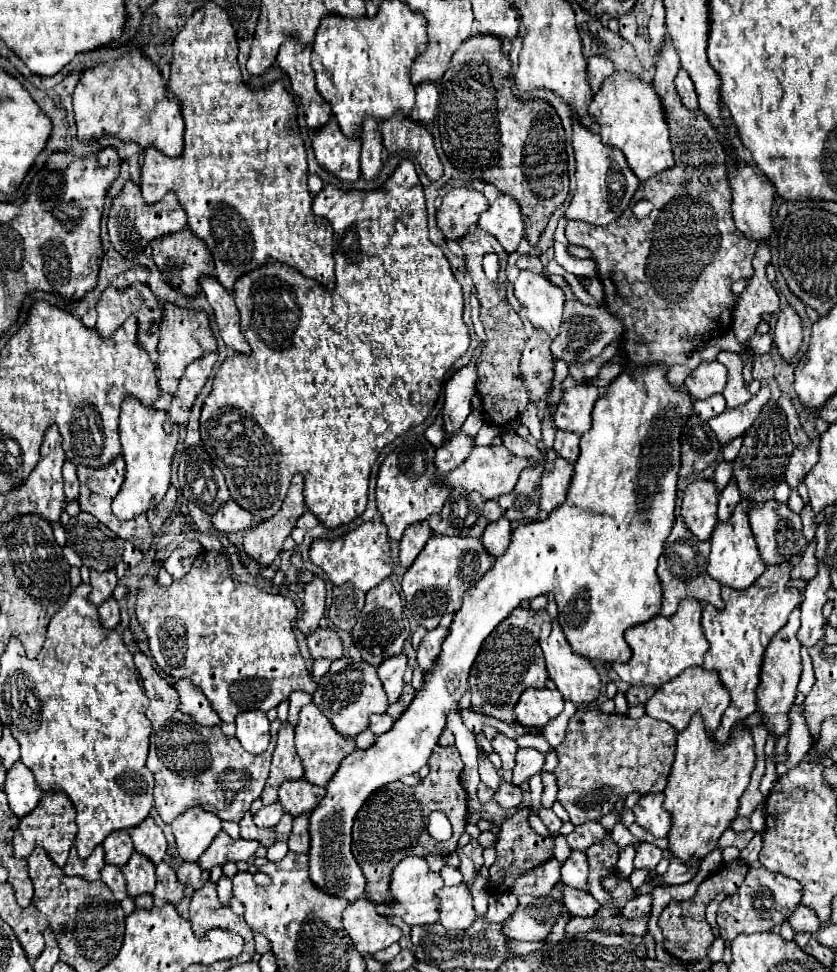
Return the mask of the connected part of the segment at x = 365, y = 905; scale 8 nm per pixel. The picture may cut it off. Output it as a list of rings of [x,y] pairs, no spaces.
[[[358,898],[356,902],[348,904],[342,914],[342,924],[362,956],[388,948],[392,942],[402,938],[402,930],[380,916],[374,904],[366,898]]]

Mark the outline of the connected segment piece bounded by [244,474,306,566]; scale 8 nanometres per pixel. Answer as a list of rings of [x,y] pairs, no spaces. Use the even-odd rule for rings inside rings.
[[[296,474],[290,482],[282,508],[272,518],[264,520],[262,524],[258,524],[246,532],[244,552],[250,554],[256,562],[268,566],[282,550],[284,538],[292,532],[298,516],[306,510],[302,490],[304,490],[304,478],[302,478],[302,474]]]

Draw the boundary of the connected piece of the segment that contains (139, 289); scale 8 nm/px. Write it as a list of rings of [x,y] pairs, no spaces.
[[[136,282],[136,284],[132,284],[124,290],[108,286],[96,302],[96,312],[98,312],[96,328],[104,338],[108,338],[128,316],[134,314],[138,318],[138,342],[140,342],[140,346],[144,346],[146,352],[156,350],[156,346],[158,346],[158,326],[160,326],[160,320],[162,320],[162,308],[160,308],[156,296],[150,292],[150,288],[146,284]]]

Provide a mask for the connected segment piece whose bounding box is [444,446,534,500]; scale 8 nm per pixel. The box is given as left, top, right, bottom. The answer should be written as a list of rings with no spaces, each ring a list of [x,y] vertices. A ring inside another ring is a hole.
[[[474,446],[470,456],[456,470],[450,470],[448,474],[444,474],[444,484],[476,490],[482,494],[484,500],[496,500],[502,494],[512,492],[520,472],[532,464],[534,464],[532,458],[518,458],[506,446]]]

